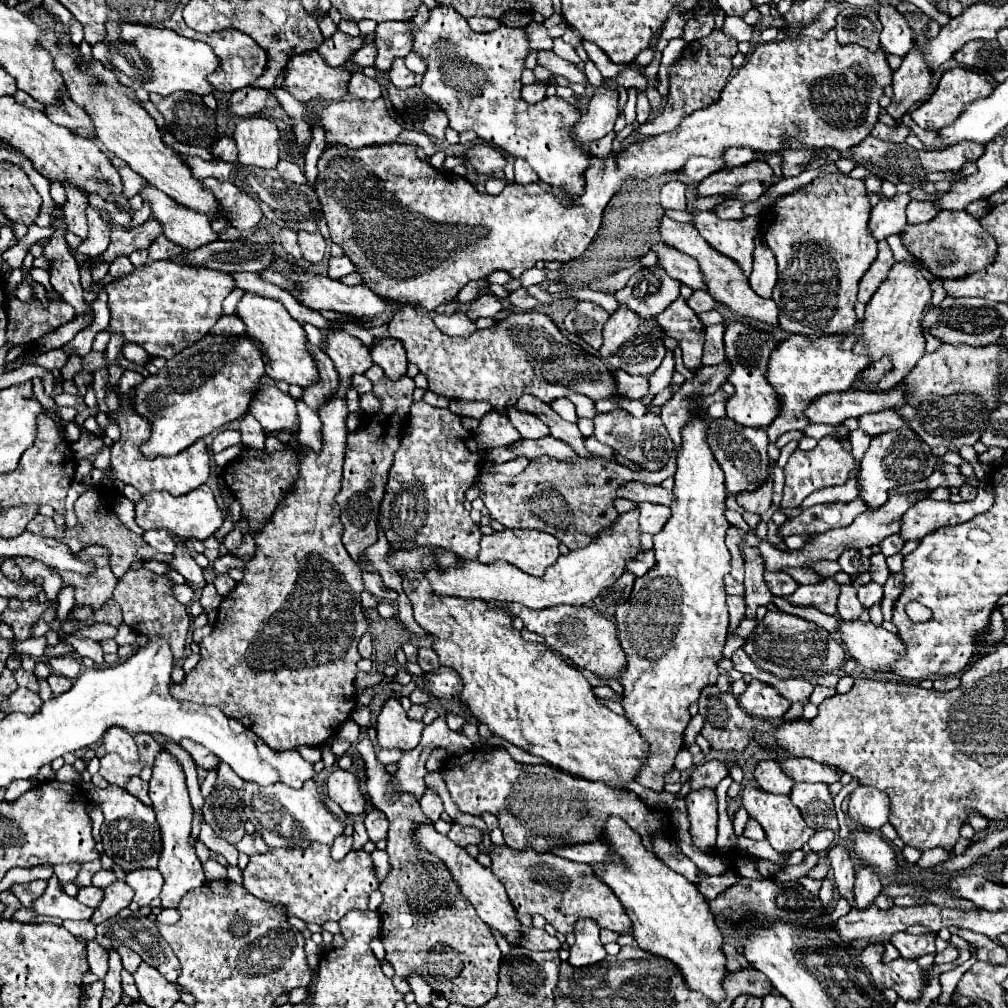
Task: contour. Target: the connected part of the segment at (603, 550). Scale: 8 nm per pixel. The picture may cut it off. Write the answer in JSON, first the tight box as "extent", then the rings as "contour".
{"extent":[427,509,639,609],"contour":[[[631,509],[627,513],[621,513],[611,527],[607,527],[599,537],[595,537],[595,541],[591,541],[591,545],[561,555],[555,565],[551,565],[541,577],[521,573],[513,569],[513,565],[505,565],[505,561],[497,565],[481,565],[479,561],[463,563],[459,559],[459,565],[453,569],[429,569],[427,579],[431,581],[435,593],[461,599],[513,601],[529,609],[545,609],[553,605],[587,605],[603,589],[613,585],[617,577],[621,577],[621,573],[625,571],[625,563],[637,555],[639,535],[639,511]]]}

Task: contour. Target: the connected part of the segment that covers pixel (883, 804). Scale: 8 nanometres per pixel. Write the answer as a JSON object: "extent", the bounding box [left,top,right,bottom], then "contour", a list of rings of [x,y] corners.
{"extent":[849,787,889,831],"contour":[[[857,787],[849,795],[849,817],[855,827],[877,831],[887,823],[889,799],[877,789]]]}

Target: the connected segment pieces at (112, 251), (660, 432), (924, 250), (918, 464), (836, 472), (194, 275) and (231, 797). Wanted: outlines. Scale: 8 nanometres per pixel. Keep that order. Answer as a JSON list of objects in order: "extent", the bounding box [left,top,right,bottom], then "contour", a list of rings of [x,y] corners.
[{"extent":[101,217,163,263],"contour":[[[149,217],[141,227],[135,229],[113,225],[111,245],[101,257],[107,263],[113,263],[119,255],[131,255],[135,249],[147,249],[159,235],[163,235],[163,227],[155,217]]]},{"extent":[595,409,673,471],"contour":[[[615,409],[611,413],[603,413],[597,415],[595,419],[595,439],[599,439],[601,443],[613,447],[617,453],[621,453],[625,459],[637,463],[641,469],[647,471],[657,471],[661,467],[665,467],[665,463],[669,461],[671,453],[673,453],[673,441],[665,429],[665,425],[661,423],[661,417],[647,413],[643,417],[633,417],[623,409]]]},{"extent":[901,211,995,279],"contour":[[[941,211],[927,223],[905,225],[901,231],[901,241],[905,249],[917,257],[917,261],[935,279],[957,279],[967,277],[979,269],[985,269],[995,259],[995,239],[991,239],[979,221],[967,211]]]},{"extent":[859,429,943,511],"contour":[[[901,429],[897,433],[883,433],[873,437],[859,471],[859,497],[865,501],[869,511],[879,509],[887,503],[889,491],[907,483],[927,479],[935,467],[943,463],[941,457],[933,457],[931,447],[921,441],[921,437],[911,429]]]},{"extent":[783,437,855,509],"contour":[[[823,437],[819,445],[813,451],[801,451],[795,449],[785,465],[785,487],[783,487],[783,509],[793,509],[799,507],[805,497],[809,497],[813,491],[821,487],[831,487],[831,485],[843,485],[849,479],[851,469],[855,467],[855,459],[849,451],[841,447],[841,443],[833,437]]]},{"extent":[105,261,233,359],"contour":[[[153,261],[151,265],[137,267],[127,277],[121,277],[105,287],[111,307],[107,331],[121,333],[123,345],[135,343],[151,357],[171,359],[209,333],[223,315],[221,303],[233,287],[233,277],[217,269],[177,265],[173,261]]]},{"extent":[203,763,245,843],"contour":[[[225,763],[217,769],[217,783],[203,805],[203,819],[211,829],[229,843],[241,841],[245,835],[245,803],[243,779],[237,777]]]}]

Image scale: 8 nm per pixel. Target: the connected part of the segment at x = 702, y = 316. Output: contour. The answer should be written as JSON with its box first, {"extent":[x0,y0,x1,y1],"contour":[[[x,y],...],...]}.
{"extent":[697,310,724,327],"contour":[[[717,310],[697,313],[697,316],[705,327],[709,325],[722,323],[724,321],[723,316]]]}

